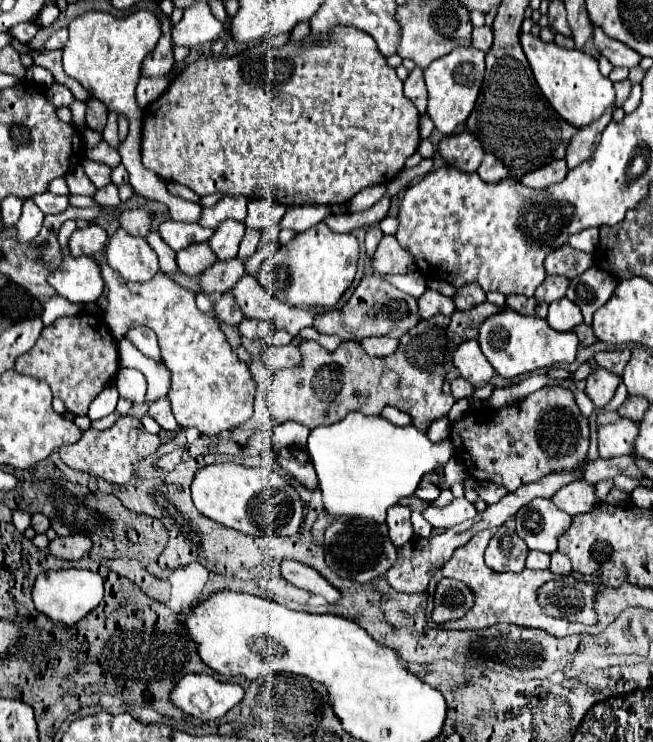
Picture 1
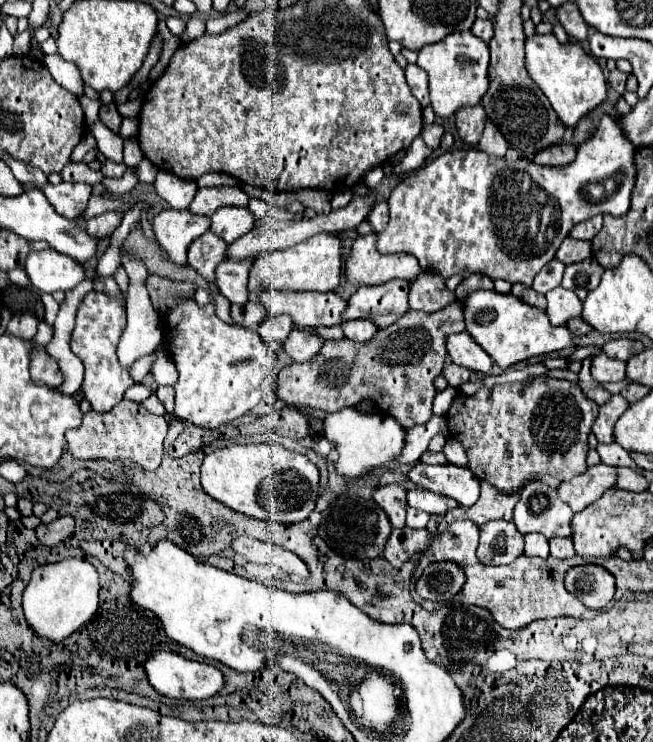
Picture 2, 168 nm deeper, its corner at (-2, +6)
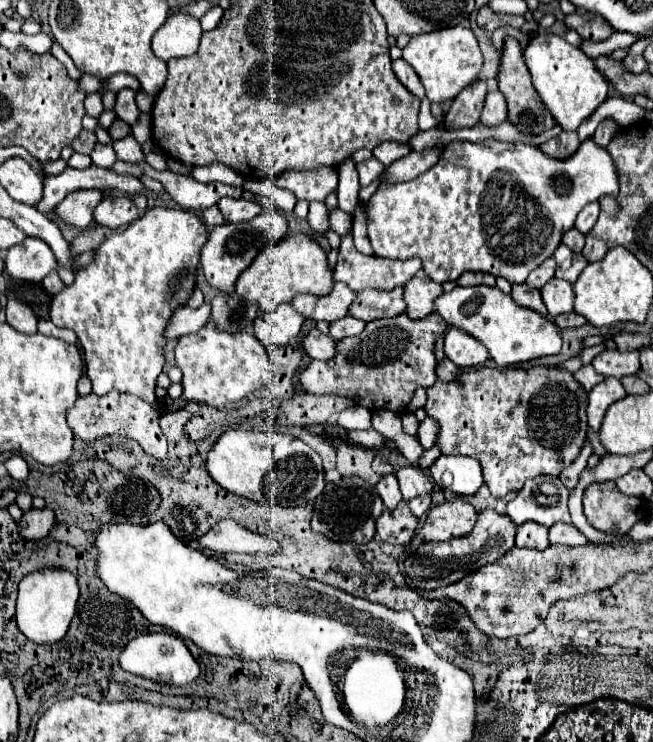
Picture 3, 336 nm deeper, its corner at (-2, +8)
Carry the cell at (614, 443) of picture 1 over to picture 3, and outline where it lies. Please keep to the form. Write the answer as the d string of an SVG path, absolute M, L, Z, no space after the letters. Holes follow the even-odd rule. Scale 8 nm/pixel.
M616 377L604 379L604 383L596 385L588 393L588 425L594 433L600 431L602 419L604 419L608 407L622 397L626 397L626 391L624 391L620 379L616 379Z

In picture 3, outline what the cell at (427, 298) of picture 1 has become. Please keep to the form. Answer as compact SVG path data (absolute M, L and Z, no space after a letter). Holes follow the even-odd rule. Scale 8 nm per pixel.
M418 271L404 285L404 301L406 301L406 315L412 319L422 319L434 311L434 299L442 295L444 289L440 283L434 283L424 271Z

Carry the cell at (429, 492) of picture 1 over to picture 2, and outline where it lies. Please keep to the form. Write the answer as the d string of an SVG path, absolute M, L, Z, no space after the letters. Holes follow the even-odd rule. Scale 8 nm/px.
M418 463L408 471L408 477L424 489L442 493L458 501L460 507L470 507L478 501L480 481L468 467L446 465L426 465Z

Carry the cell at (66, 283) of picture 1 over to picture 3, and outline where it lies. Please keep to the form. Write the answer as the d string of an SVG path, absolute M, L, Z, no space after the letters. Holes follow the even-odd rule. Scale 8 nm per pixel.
M26 237L22 243L4 253L6 273L16 281L40 283L46 275L56 271L58 261L42 239Z

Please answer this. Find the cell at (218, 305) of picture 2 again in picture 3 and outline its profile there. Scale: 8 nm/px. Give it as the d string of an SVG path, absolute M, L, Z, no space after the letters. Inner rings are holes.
M210 207L208 211L204 211L204 225L206 225L208 233L210 233L212 227L216 227L216 225L224 225L224 217L222 217L222 213L218 211L218 207Z

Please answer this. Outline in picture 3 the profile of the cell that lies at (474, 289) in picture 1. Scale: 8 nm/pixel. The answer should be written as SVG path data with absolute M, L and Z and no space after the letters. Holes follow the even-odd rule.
M466 271L466 273L462 273L462 275L456 279L456 283L462 285L462 287L468 287L468 285L482 285L482 283L486 283L486 275L484 275L484 273Z

